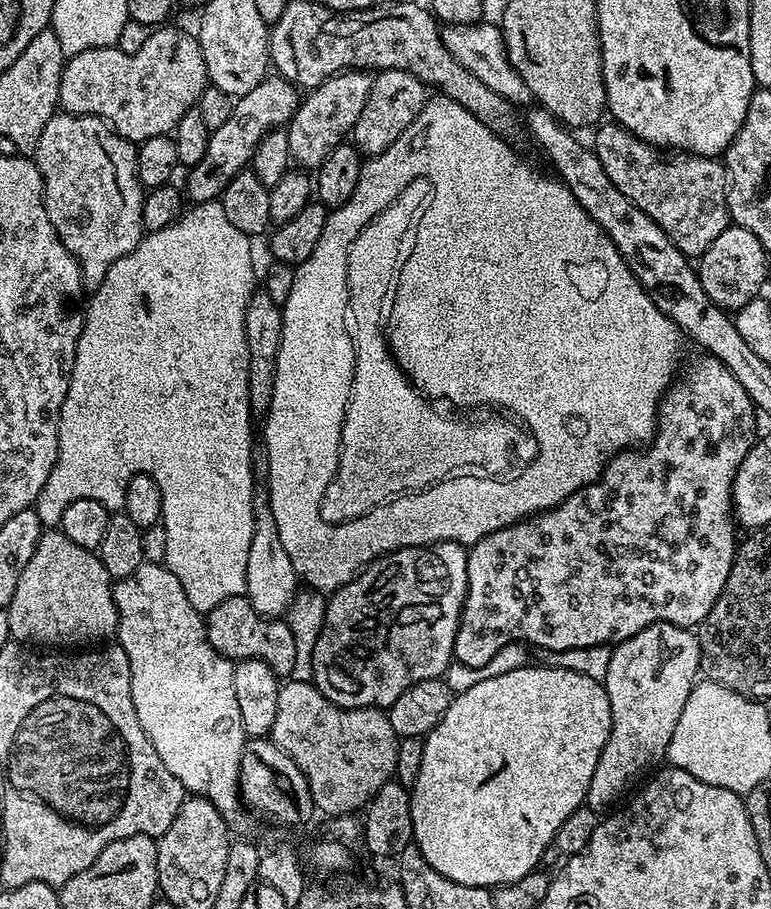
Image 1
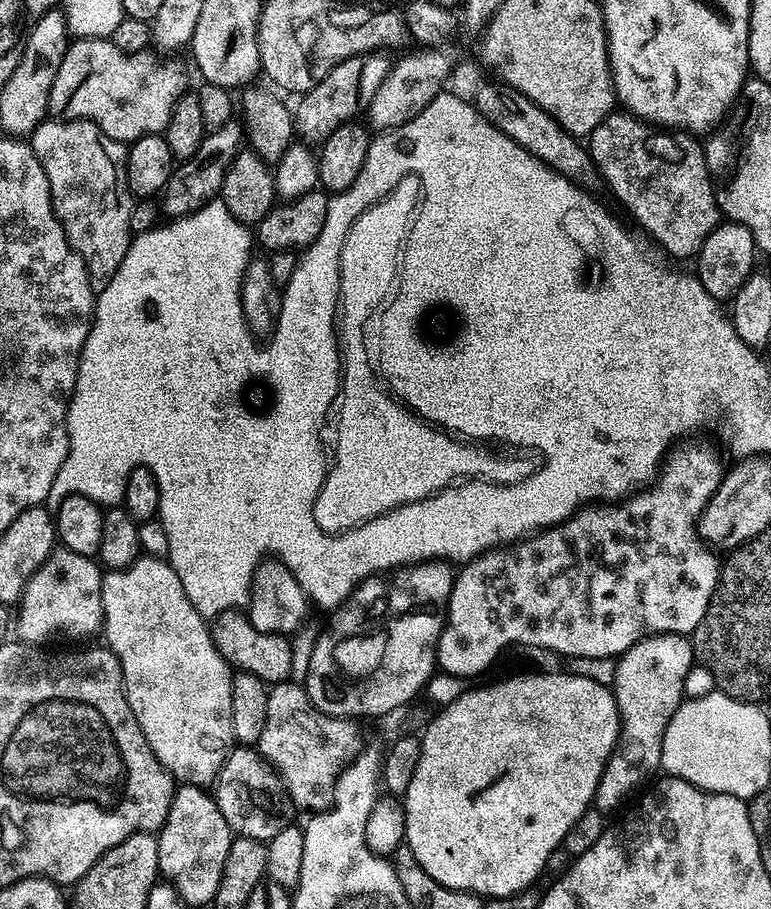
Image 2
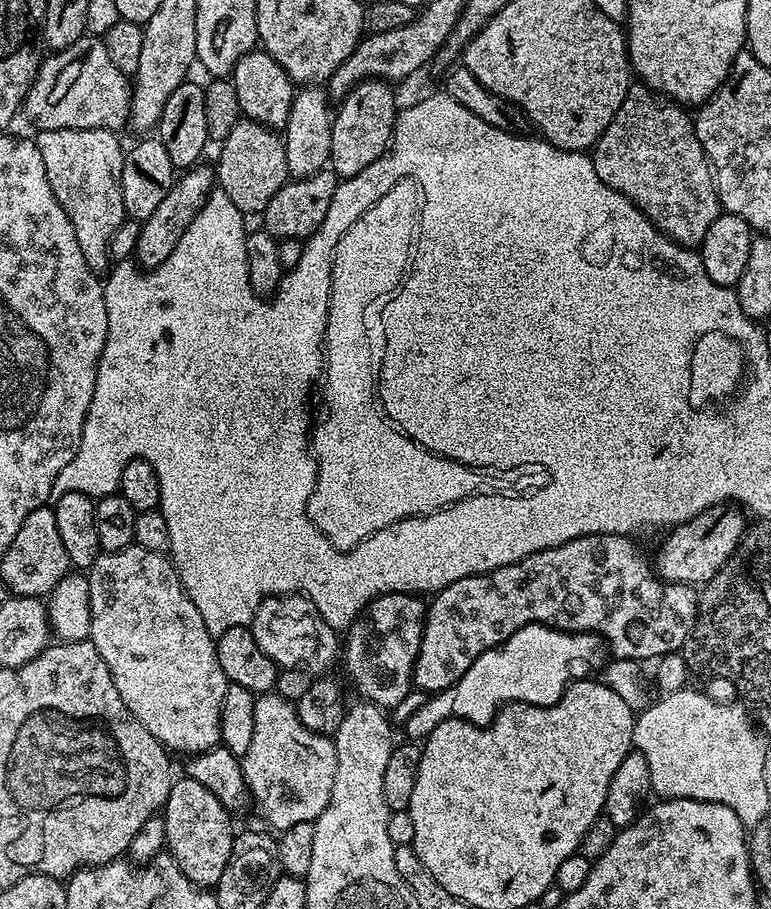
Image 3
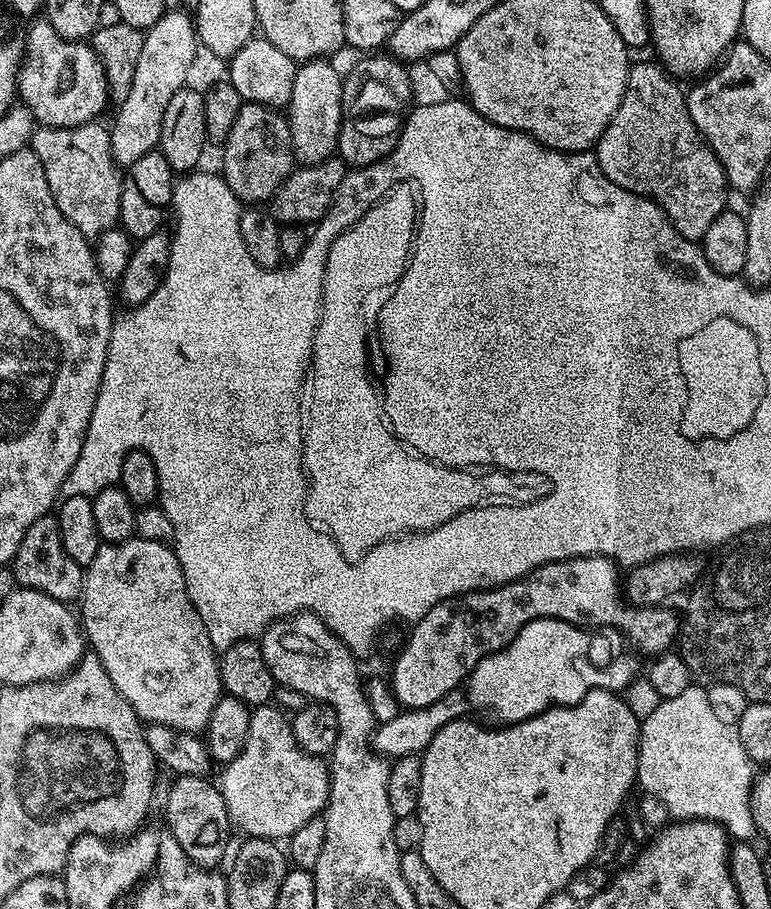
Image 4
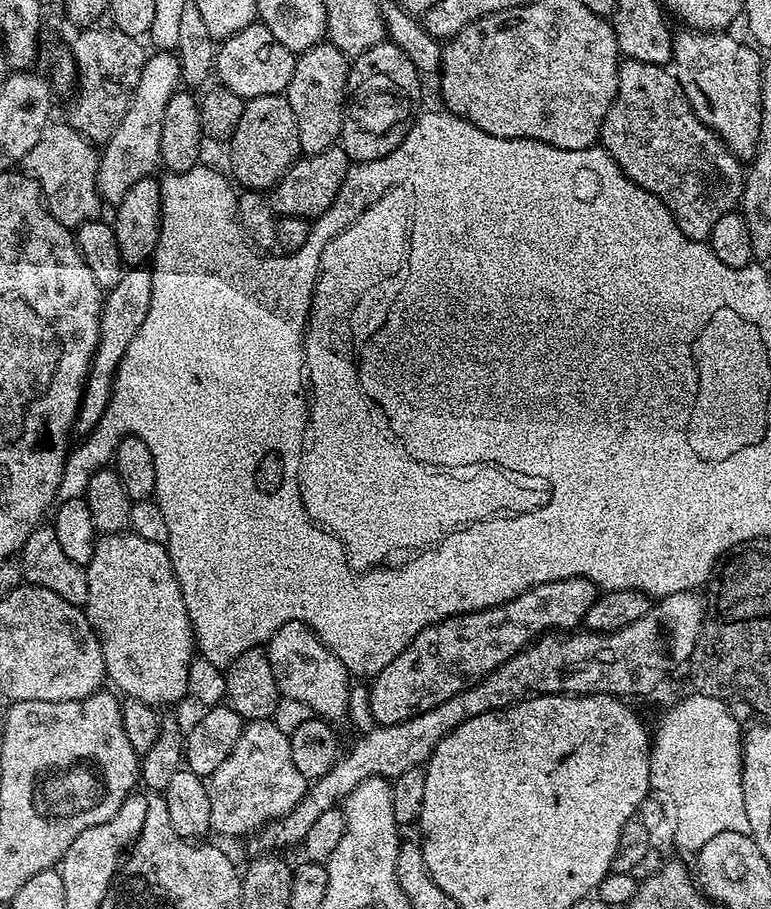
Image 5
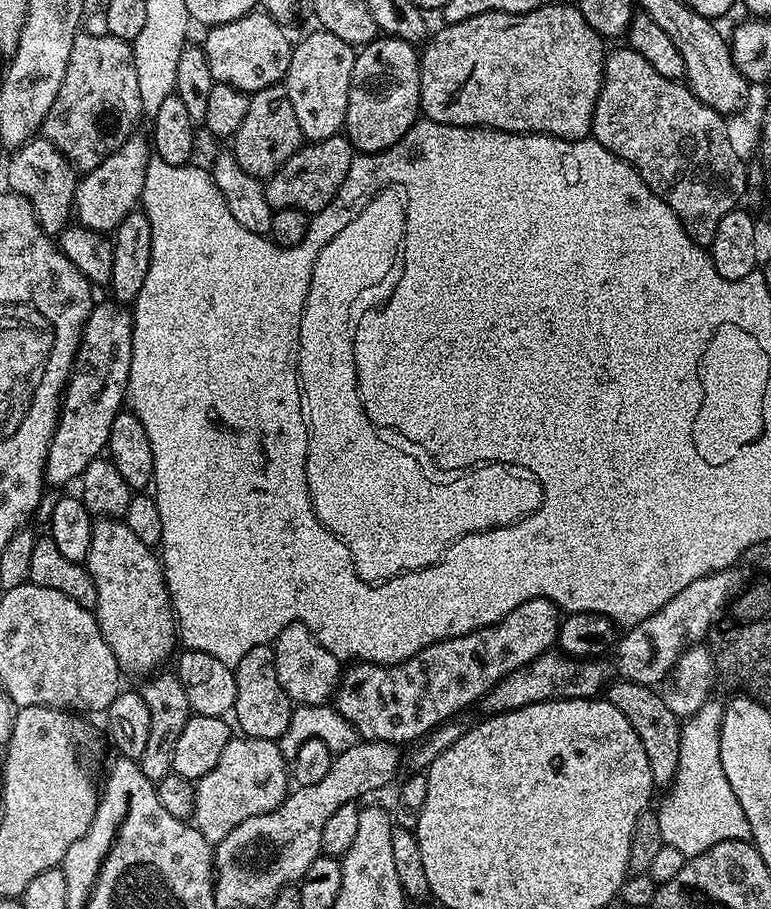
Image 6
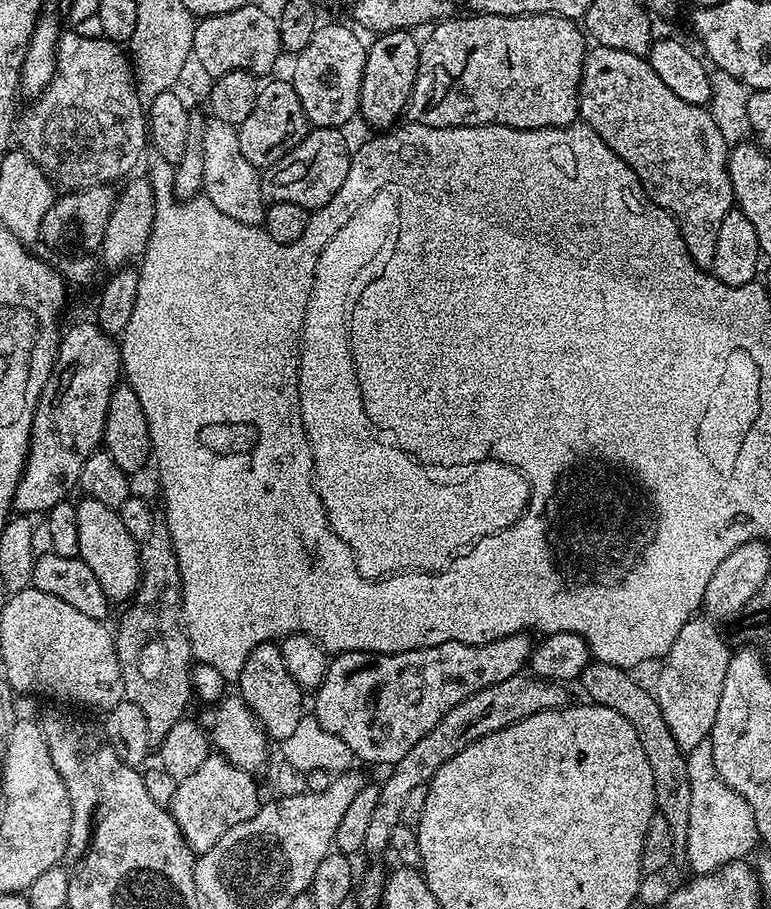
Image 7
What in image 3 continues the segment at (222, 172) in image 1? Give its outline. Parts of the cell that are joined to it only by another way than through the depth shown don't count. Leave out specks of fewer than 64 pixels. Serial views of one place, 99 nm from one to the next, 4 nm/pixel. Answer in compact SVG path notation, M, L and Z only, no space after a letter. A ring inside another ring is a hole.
M193 166L183 173L184 176L173 183L171 190L166 194L166 198L162 198L162 202L154 210L154 214L150 214L150 218L142 221L140 233L138 234L138 246L136 247L135 263L141 269L151 270L162 266L162 262L166 262L166 258L170 258L170 254L174 254L174 246L178 246L178 238L182 238L182 234L186 234L186 230L190 226L190 222L194 222L194 218L202 210L202 206L208 200L208 196L214 190L216 184L216 174L211 167L200 168L201 166Z

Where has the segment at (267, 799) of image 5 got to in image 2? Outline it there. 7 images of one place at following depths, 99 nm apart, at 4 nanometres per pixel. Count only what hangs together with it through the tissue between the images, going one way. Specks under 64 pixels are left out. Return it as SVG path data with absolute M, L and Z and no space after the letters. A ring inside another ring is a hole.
M296 682L271 685L266 702L266 722L258 751L282 781L287 799L315 814L332 804L336 779L359 751L360 732L353 721L322 714L313 706L308 693Z

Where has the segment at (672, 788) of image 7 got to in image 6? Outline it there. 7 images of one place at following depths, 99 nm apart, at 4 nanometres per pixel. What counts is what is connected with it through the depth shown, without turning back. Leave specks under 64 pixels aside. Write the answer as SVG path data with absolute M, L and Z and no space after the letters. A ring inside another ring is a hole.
M616 678L607 685L606 698L612 703L614 710L619 710L626 718L626 722L634 726L634 734L638 734L638 742L642 742L642 750L646 750L646 762L650 762L653 785L671 785L678 766L681 717L676 716L674 710L670 710L670 706L666 706L659 691L650 684Z

